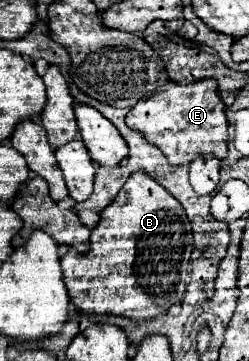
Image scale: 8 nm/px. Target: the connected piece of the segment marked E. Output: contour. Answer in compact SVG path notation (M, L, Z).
M200 80L186 86L168 82L164 90L156 90L154 96L150 94L148 98L142 98L126 114L126 126L140 132L150 144L154 144L172 166L190 164L198 156L224 160L228 154L226 106L216 92L214 80Z

